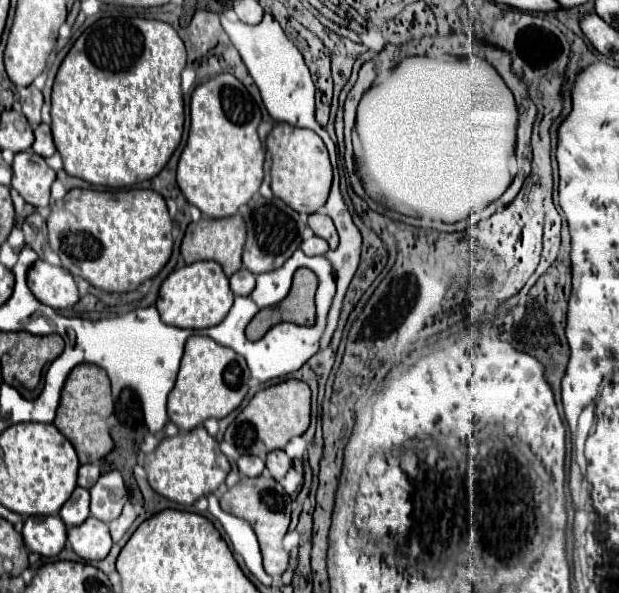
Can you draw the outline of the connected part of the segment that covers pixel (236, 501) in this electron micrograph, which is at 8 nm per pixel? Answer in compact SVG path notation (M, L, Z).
M260 474L256 478L242 478L238 484L228 488L224 496L220 498L220 506L224 512L232 516L240 516L246 520L252 530L256 532L256 538L260 542L260 552L262 552L262 564L266 574L276 576L282 574L288 566L288 554L282 548L282 538L288 530L290 524L290 510L292 510L292 500L286 494L286 490L268 474Z

